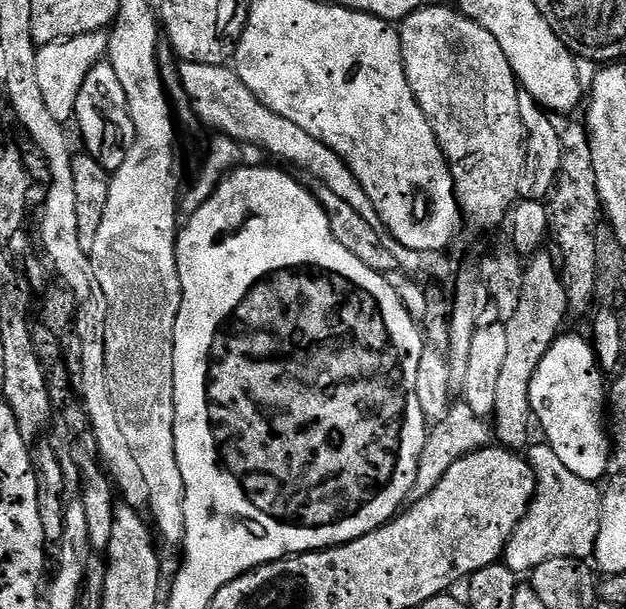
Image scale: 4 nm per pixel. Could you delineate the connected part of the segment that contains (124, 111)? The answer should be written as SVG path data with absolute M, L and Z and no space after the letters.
M107 63L95 65L86 75L86 83L82 83L82 91L76 104L75 124L80 124L80 133L84 136L87 156L93 157L103 169L114 171L122 163L124 153L122 145L116 141L131 142L134 135L134 123L130 123L126 91L122 91L122 83L118 83L118 75L114 75L114 67Z

